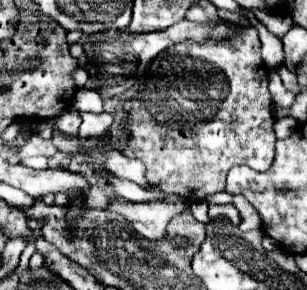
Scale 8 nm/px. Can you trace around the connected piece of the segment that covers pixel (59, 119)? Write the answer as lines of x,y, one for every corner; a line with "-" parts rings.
70,108
64,114
56,116
56,128
60,128
66,134
76,134
76,130
80,128
80,122
82,122
80,114
74,108

